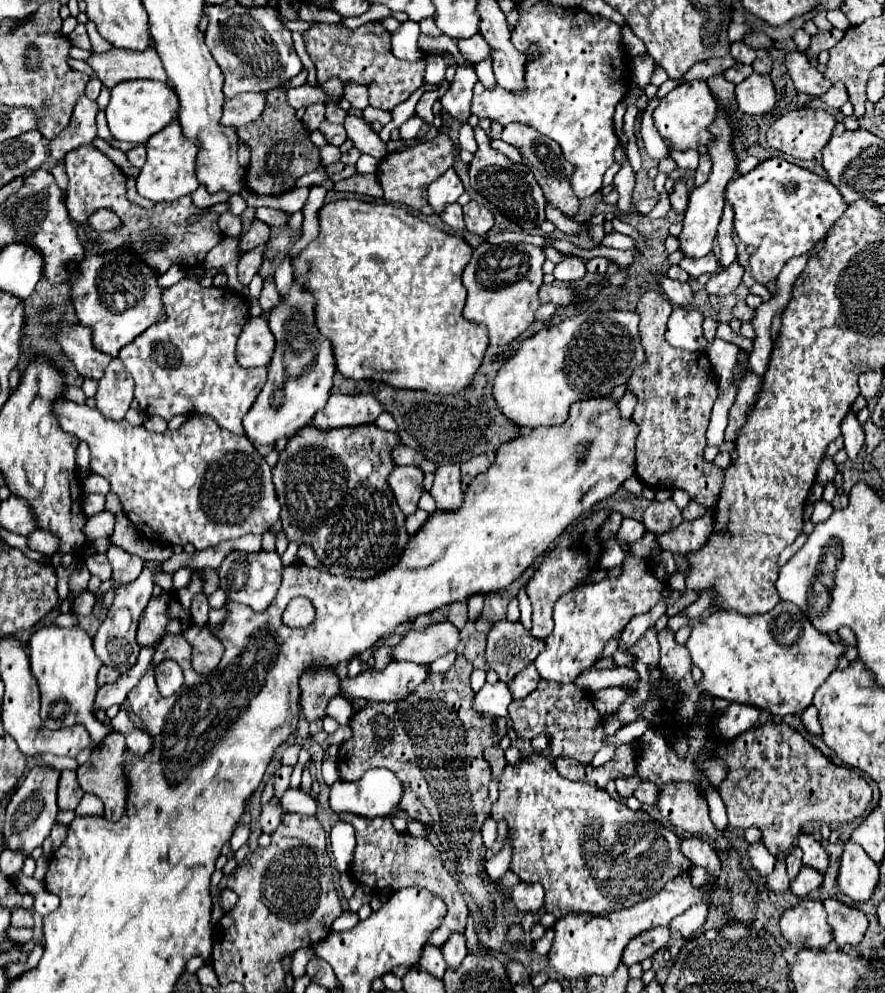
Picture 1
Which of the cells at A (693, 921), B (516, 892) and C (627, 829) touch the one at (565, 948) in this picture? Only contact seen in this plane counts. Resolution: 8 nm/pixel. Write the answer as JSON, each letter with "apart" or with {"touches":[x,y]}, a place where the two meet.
{"A":{"touches":[684,910]},"B":"apart","C":{"touches":[623,907]}}

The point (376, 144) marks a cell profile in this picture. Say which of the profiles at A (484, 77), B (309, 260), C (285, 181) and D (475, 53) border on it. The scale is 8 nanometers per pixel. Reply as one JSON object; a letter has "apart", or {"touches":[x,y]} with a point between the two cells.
{"A":"apart","B":"apart","C":"apart","D":"apart"}

